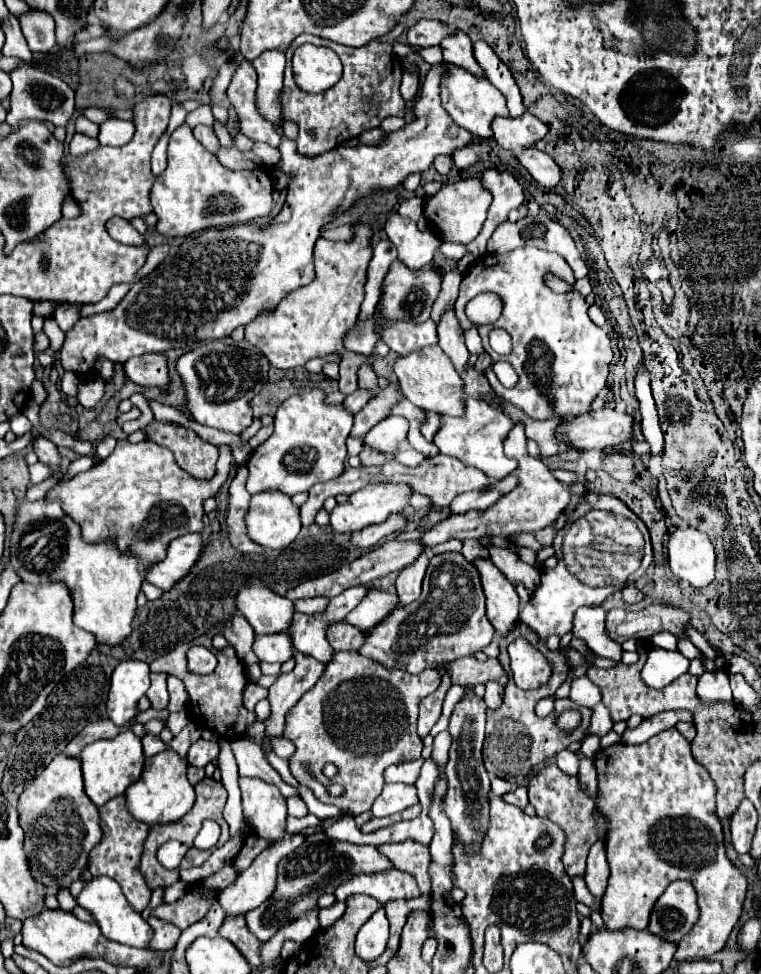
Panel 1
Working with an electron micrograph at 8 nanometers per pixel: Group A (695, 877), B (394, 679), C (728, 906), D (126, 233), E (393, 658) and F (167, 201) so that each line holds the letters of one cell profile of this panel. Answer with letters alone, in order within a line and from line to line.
A C
B
D
E
F

